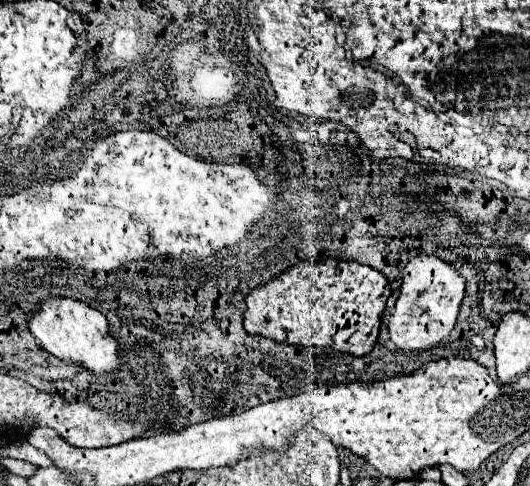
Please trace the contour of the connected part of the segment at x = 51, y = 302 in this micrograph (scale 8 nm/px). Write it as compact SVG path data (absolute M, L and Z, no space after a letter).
M48 298L28 316L28 328L44 350L60 360L72 360L94 374L106 374L118 368L118 342L110 336L108 320L102 312L74 298Z

